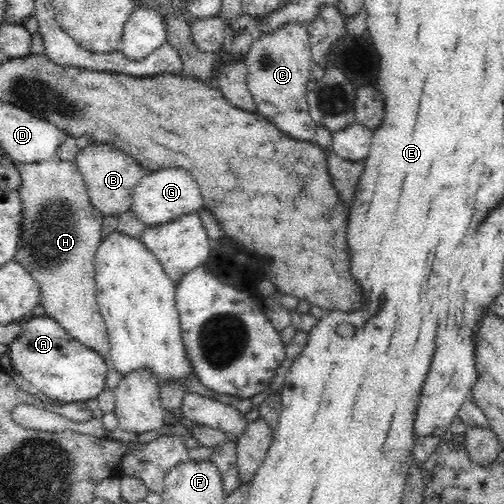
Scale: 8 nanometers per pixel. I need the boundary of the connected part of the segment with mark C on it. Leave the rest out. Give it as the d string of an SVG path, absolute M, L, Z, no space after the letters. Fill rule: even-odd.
M288 21L253 40L248 52L242 57L257 112L268 118L285 135L306 141L314 141L317 127L307 106L306 84L312 78L310 68L313 64L310 42L310 31L306 25Z

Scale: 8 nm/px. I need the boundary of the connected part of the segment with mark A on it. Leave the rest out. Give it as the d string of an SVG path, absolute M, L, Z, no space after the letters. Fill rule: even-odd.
M44 315L26 318L20 335L9 345L12 364L24 380L41 393L65 403L96 399L107 387L106 362L100 354L72 339L57 324Z

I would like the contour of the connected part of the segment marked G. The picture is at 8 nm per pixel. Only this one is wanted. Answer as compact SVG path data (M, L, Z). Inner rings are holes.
M162 168L162 170L146 171L132 193L130 209L148 226L169 221L184 213L199 212L203 208L198 184L194 182L190 172L184 168Z

